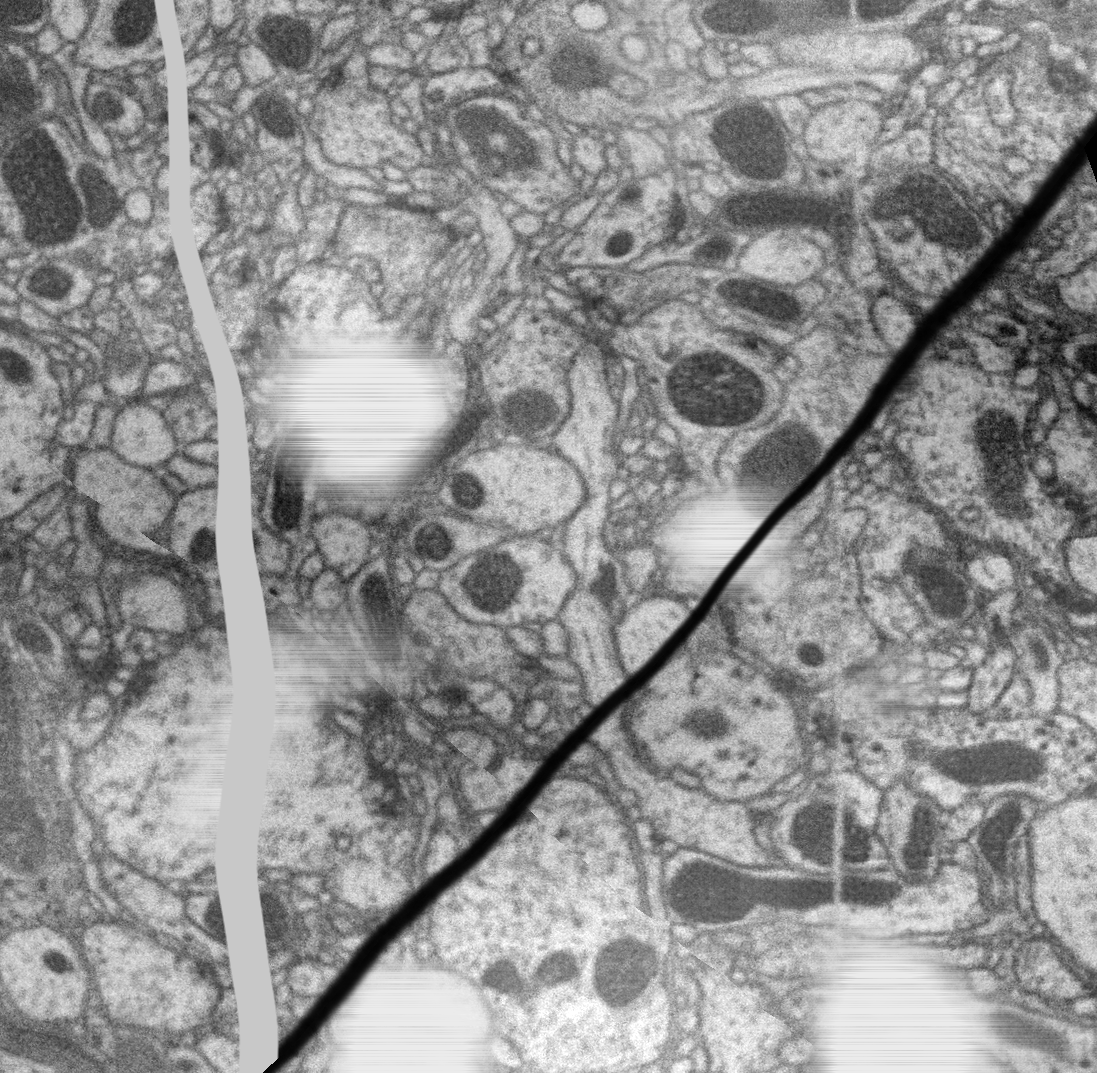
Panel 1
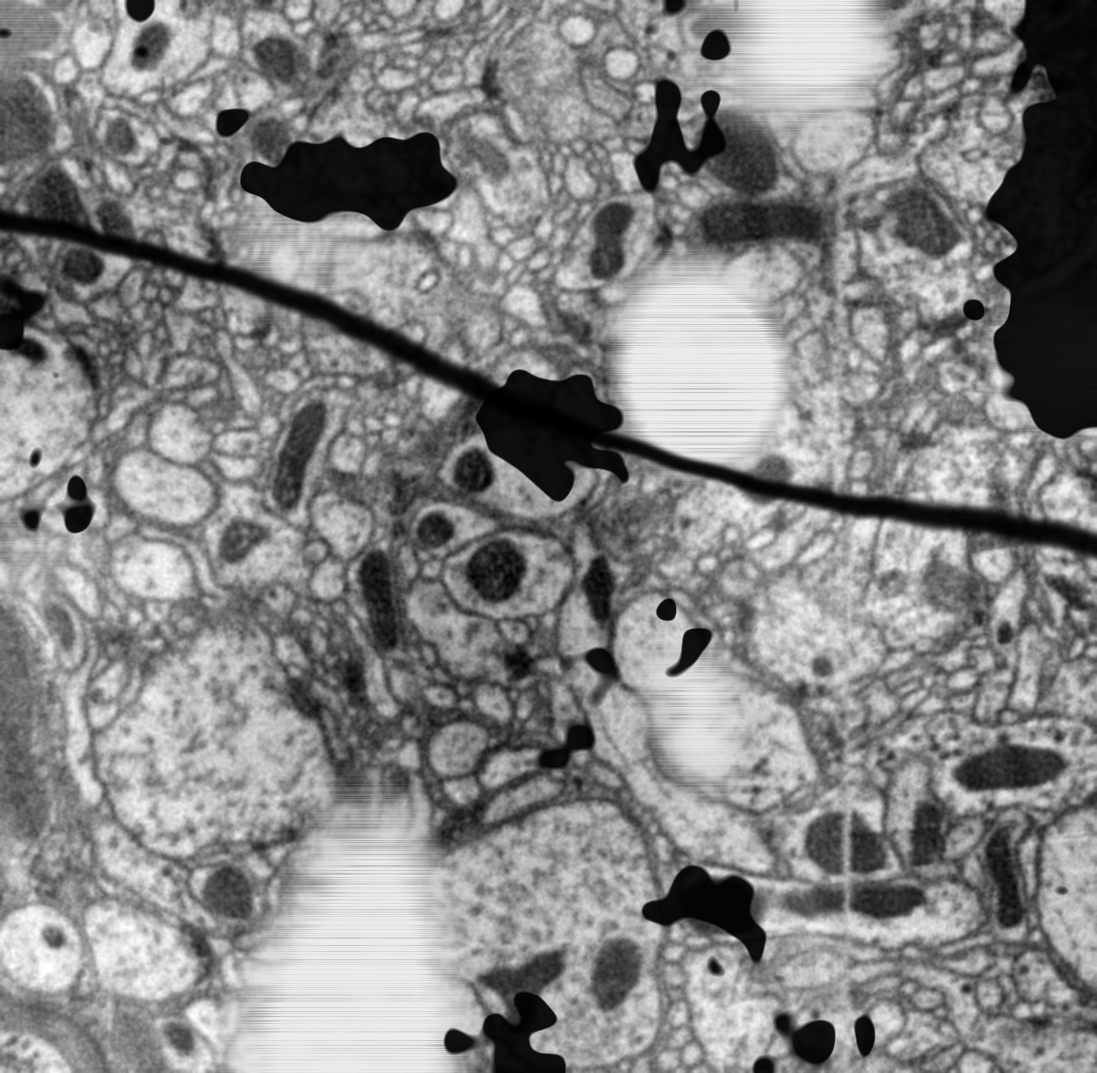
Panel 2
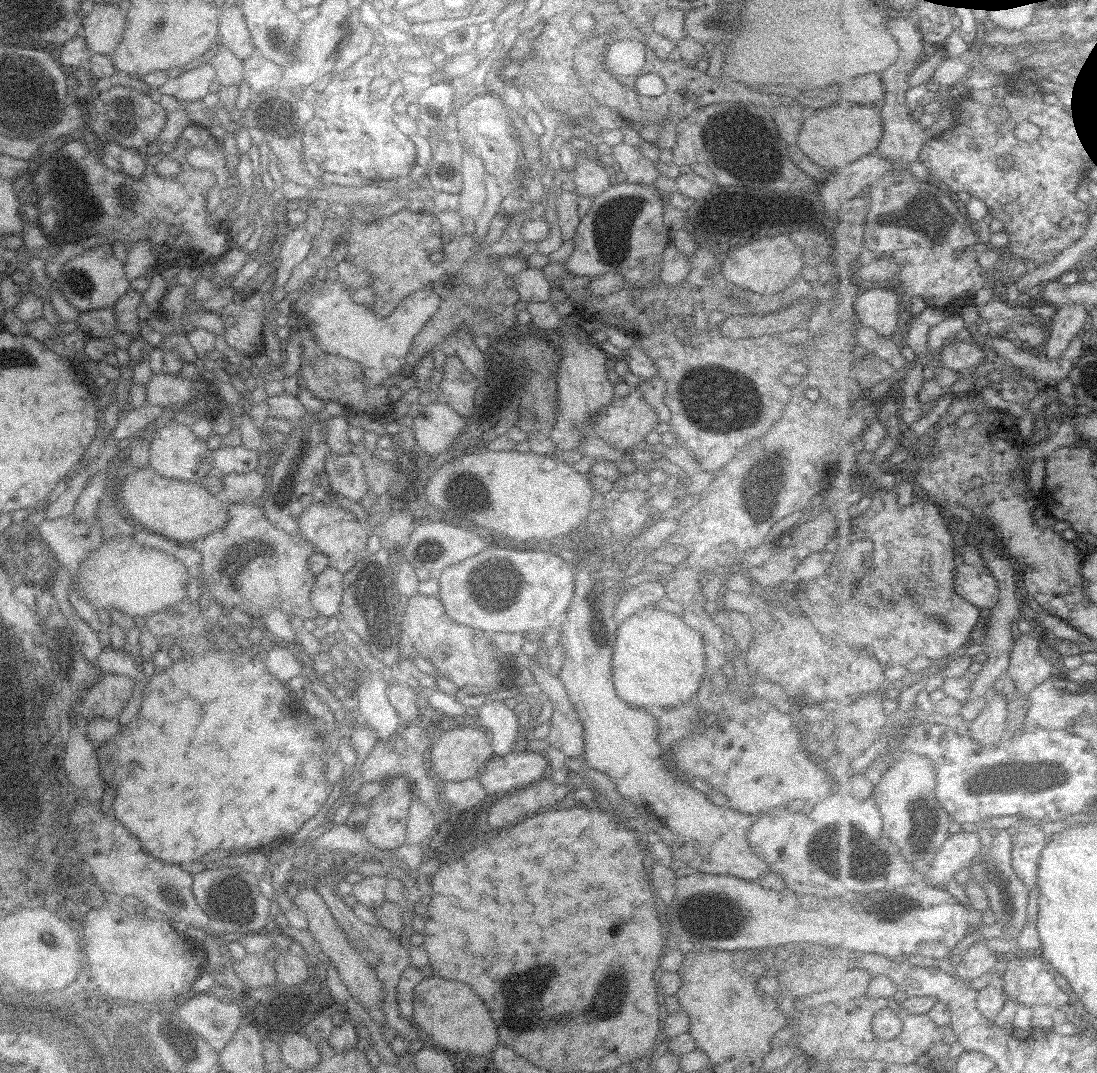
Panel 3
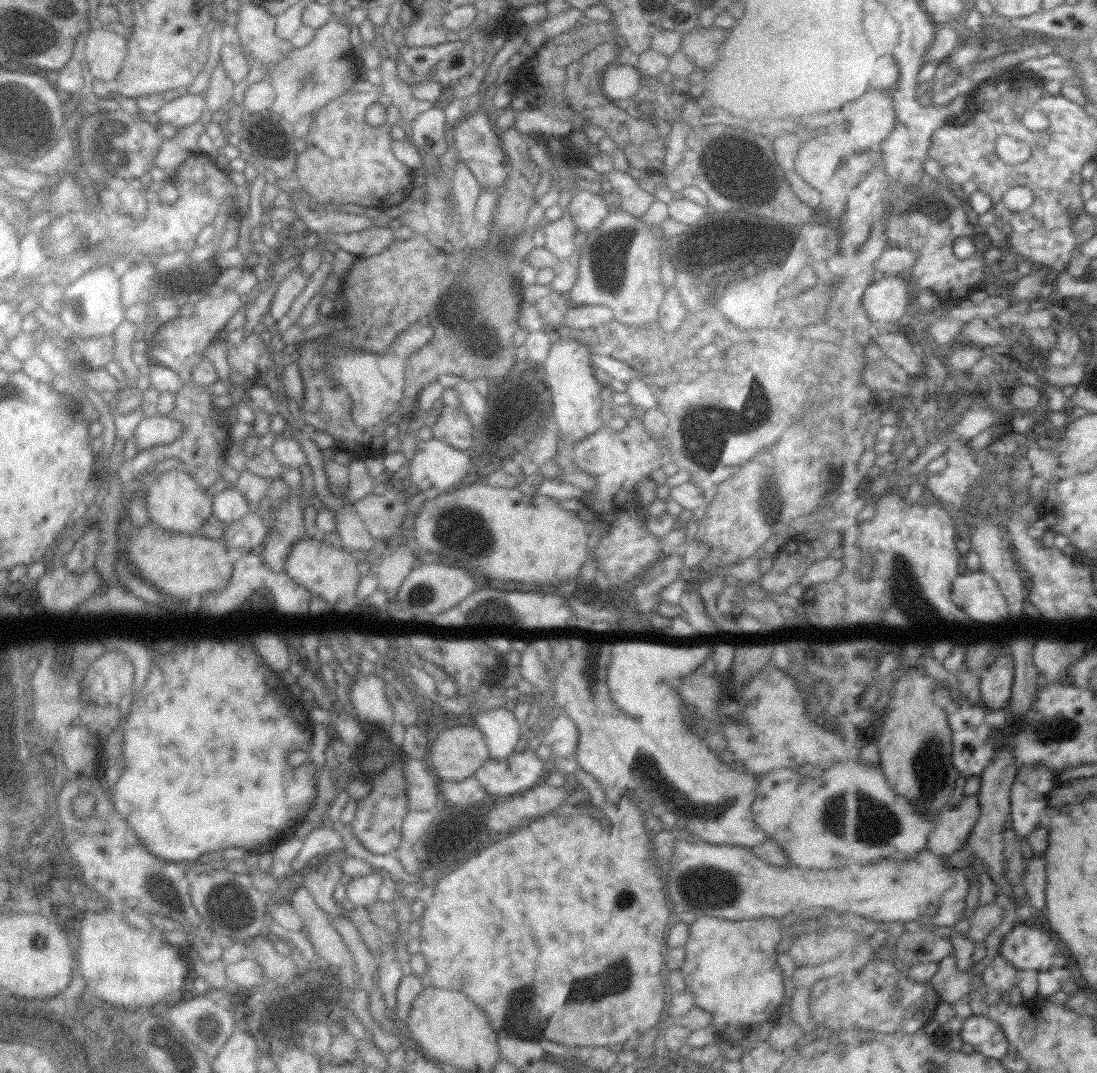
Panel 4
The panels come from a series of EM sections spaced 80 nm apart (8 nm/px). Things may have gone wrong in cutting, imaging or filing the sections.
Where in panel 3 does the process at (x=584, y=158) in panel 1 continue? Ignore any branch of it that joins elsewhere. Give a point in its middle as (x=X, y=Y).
(x=590, y=179)

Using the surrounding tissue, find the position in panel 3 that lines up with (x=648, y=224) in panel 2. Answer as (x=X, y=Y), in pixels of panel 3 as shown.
(x=651, y=213)

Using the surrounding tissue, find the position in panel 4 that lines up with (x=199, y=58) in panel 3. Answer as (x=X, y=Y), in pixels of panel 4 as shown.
(x=193, y=83)

